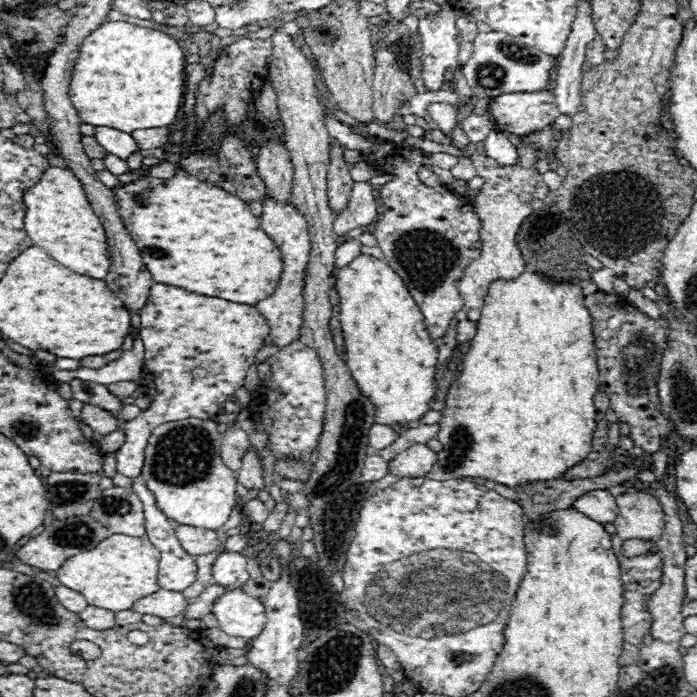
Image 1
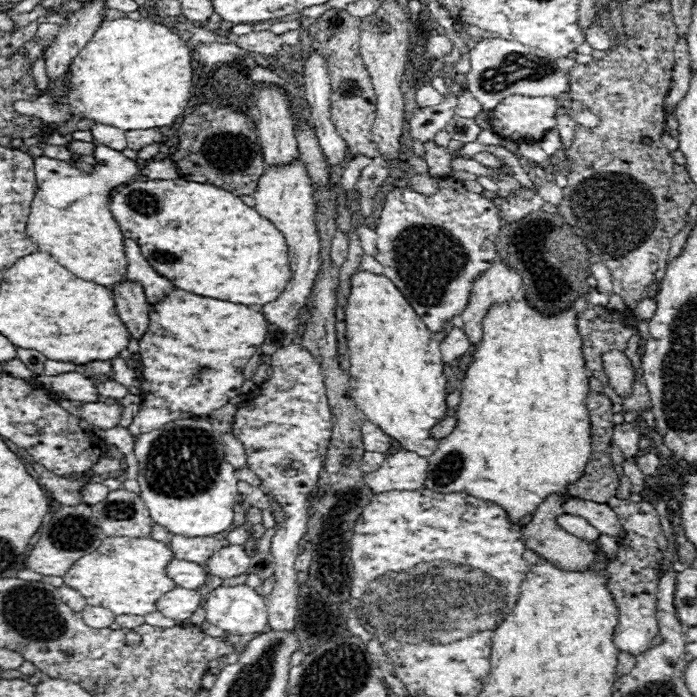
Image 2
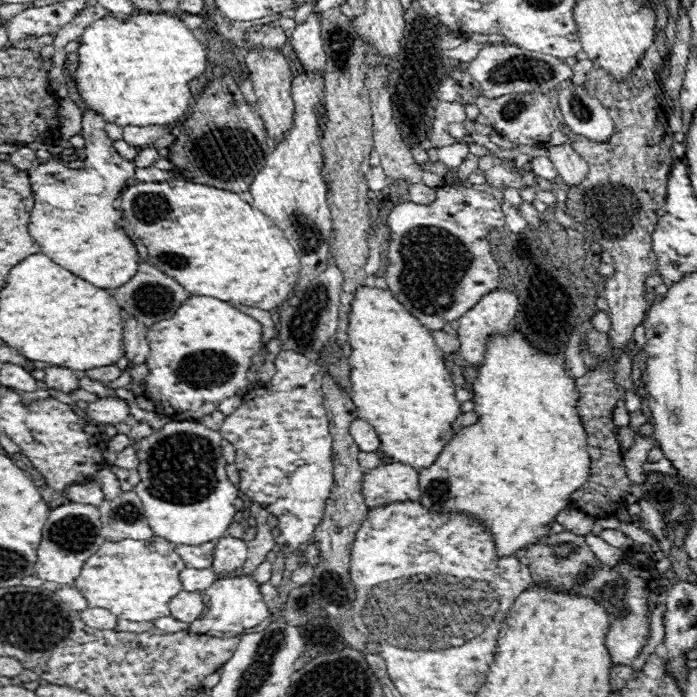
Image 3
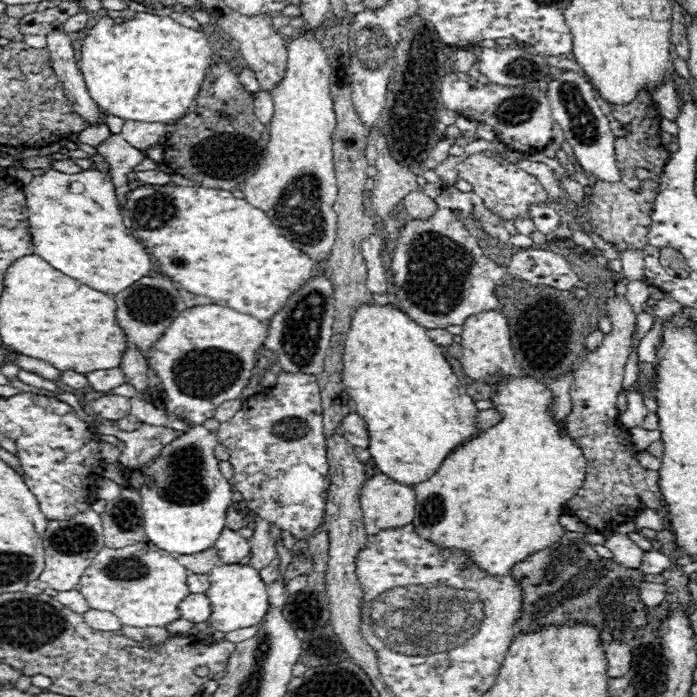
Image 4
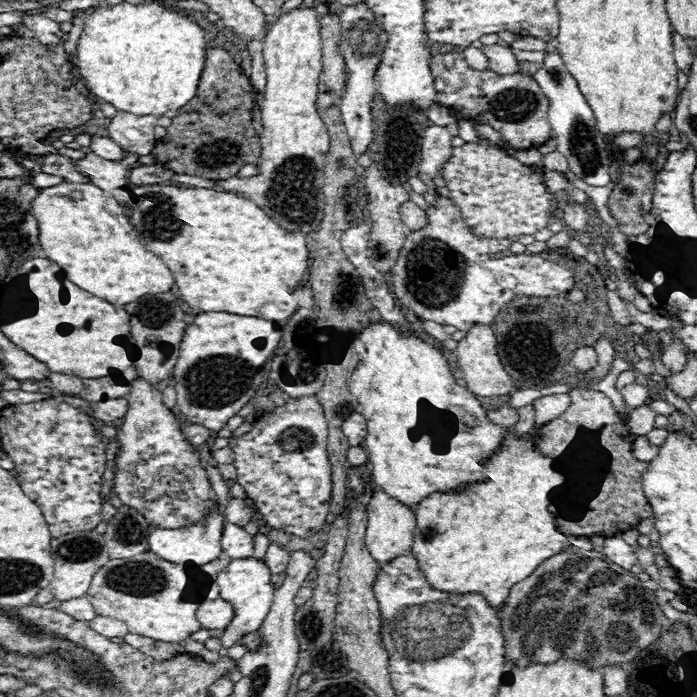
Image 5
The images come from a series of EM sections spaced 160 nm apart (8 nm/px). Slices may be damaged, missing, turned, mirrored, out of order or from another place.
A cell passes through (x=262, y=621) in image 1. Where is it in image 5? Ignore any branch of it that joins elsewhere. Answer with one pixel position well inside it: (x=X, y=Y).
(x=247, y=583)

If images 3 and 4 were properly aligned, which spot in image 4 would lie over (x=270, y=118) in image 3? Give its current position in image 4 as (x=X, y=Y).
(x=270, y=118)

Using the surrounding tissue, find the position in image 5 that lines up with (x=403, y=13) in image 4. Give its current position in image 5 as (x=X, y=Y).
(x=396, y=8)

